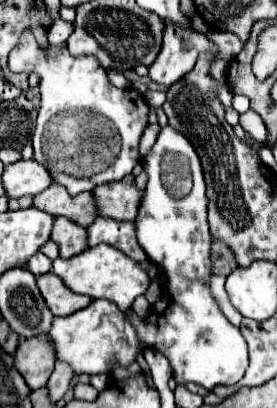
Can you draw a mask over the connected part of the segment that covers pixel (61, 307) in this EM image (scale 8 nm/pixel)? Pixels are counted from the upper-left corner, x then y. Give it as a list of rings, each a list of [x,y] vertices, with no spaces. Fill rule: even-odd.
[[[52,272],[36,276],[36,284],[54,316],[70,316],[74,310],[82,310],[86,304],[92,302],[90,296],[78,296],[70,292]]]

